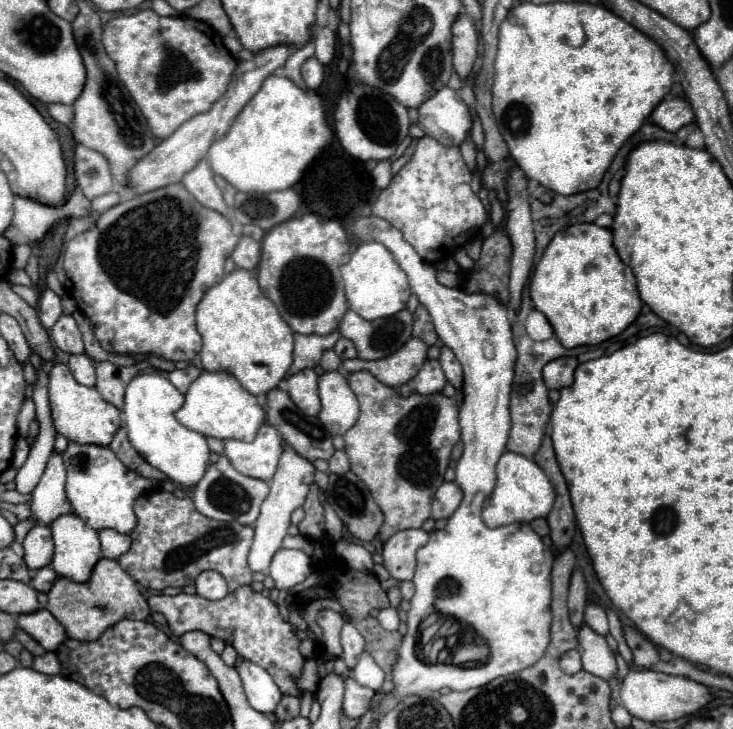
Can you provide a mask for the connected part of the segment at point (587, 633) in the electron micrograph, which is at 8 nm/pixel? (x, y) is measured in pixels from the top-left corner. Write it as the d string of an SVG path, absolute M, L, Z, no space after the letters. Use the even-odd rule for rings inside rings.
M582 624L576 632L578 652L582 656L582 668L594 676L610 680L616 674L616 658L606 644L606 638L592 632L586 624Z

